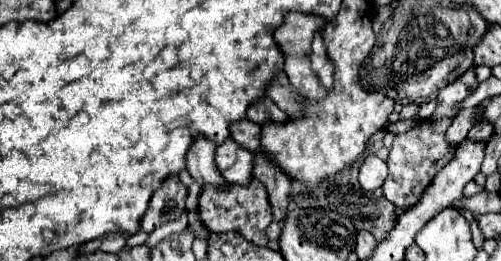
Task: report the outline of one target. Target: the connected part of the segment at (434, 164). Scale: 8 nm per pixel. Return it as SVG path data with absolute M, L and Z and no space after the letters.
M471 67L467 73L461 75L461 79L457 79L451 85L447 85L445 89L441 89L441 93L437 97L439 99L437 109L423 125L417 125L407 133L395 135L389 157L387 157L389 175L381 187L385 199L391 201L395 207L399 207L399 209L413 207L419 201L425 187L433 181L433 175L453 159L457 147L447 141L447 129L453 123L453 117L457 115L461 101L465 97L469 97L477 89L477 85L479 85L479 81L475 77L475 69Z

